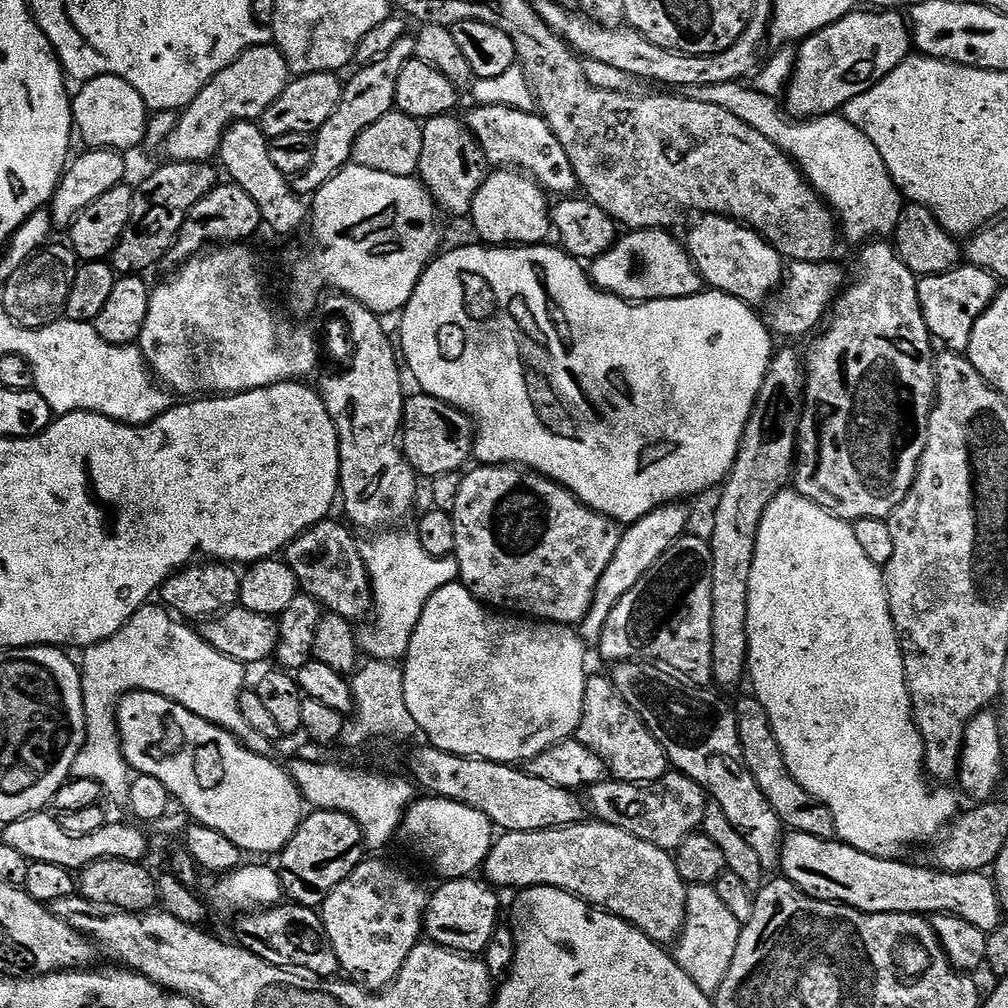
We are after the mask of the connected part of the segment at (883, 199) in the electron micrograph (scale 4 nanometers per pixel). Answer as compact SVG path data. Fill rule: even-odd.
M737 82L734 84L715 84L714 86L684 86L676 90L677 95L690 98L696 102L710 102L724 110L729 110L736 118L753 126L760 134L766 134L770 142L774 142L779 149L783 150L800 167L802 173L807 176L809 183L815 188L825 201L837 214L841 233L847 240L863 245L877 238L886 238L895 233L901 212L906 207L900 188L890 178L889 170L882 159L882 154L874 142L867 138L862 130L858 130L853 123L849 122L842 114L829 113L826 116L818 116L804 119L796 119L783 112L779 99L775 96L762 94L755 87L746 87L746 84Z

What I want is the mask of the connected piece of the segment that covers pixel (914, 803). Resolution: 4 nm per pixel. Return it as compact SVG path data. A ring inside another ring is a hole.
M785 490L779 492L774 498L774 502L770 502L770 506L766 506L766 514L762 514L762 522L758 530L758 538L756 539L756 553L754 554L754 566L750 570L750 582L748 583L748 670L747 679L752 680L751 691L754 693L758 702L762 702L762 706L766 706L766 714L770 718L770 726L774 730L774 738L778 738L778 746L782 750L782 754L786 758L786 766L790 770L790 774L794 774L794 778L798 781L806 791L814 794L814 798L818 798L818 802L822 802L830 810L830 814L834 818L834 826L836 827L836 835L843 843L854 846L858 850L862 850L871 856L886 856L896 858L901 855L903 848L908 848L911 844L924 844L927 840L935 841L941 835L942 830L947 829L952 821L958 815L958 807L956 808L955 791L947 792L947 787L936 786L930 783L929 777L924 771L924 740L920 737L920 731L916 725L915 718L912 717L912 693L908 690L906 682L906 674L904 673L904 655L900 649L900 639L896 633L896 627L892 621L890 614L890 606L888 605L888 591L884 589L884 573L881 565L870 562L870 558L866 558L866 553L862 551L862 546L858 543L858 538L854 538L854 530L852 524L847 520L839 520L832 512L826 511L822 506L818 506L814 501L808 500L805 496L801 496L795 490Z

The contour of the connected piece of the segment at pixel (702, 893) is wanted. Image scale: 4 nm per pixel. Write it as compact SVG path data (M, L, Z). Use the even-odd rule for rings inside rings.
M694 884L689 887L686 922L674 948L674 959L676 965L686 974L686 978L690 978L690 982L694 982L694 986L698 986L698 990L702 990L709 998L715 997L717 990L722 986L722 978L726 978L726 973L730 971L730 962L734 960L741 930L742 925L719 899L713 885Z

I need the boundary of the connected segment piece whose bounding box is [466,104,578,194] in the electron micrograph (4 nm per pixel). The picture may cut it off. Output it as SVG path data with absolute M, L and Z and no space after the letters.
M476 104L466 115L466 123L477 144L482 146L489 165L519 170L531 176L548 194L572 194L575 193L572 191L577 191L574 166L570 166L570 158L566 158L562 142L558 142L554 130L550 130L543 116L535 111L523 112L506 105Z

